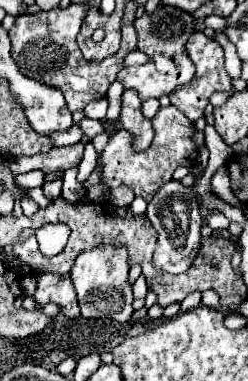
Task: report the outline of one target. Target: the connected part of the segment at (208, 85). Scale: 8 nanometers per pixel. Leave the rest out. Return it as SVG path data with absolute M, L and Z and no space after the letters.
M195 32L191 36L191 40L187 42L187 54L193 60L193 64L197 68L197 74L195 74L195 78L189 84L173 90L169 94L169 98L171 98L173 106L177 106L189 120L195 122L195 120L199 120L203 116L203 111L207 104L209 104L209 96L213 92L231 90L231 78L229 78L229 74L225 70L225 64L223 64L223 48L219 46L219 42L209 40L203 32Z

